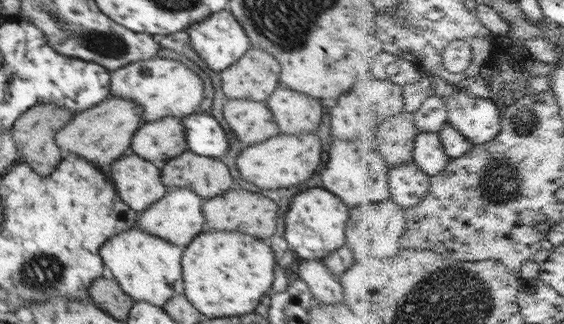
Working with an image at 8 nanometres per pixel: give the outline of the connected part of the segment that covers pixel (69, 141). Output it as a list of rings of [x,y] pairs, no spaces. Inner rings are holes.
[[[107,96],[73,118],[56,134],[55,142],[64,154],[77,154],[89,160],[93,166],[104,170],[119,160],[129,150],[135,131],[142,125],[143,108],[127,98]],[[105,166],[105,168],[103,168]]]

